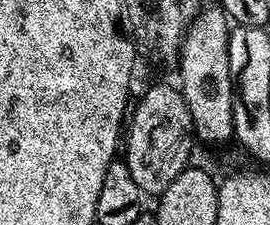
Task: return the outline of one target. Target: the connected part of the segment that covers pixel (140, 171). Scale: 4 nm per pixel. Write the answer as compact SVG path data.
M154 85L138 101L138 106L133 106L128 117L128 132L124 137L124 160L128 171L132 171L132 179L136 179L136 187L144 195L160 195L191 164L190 148L196 145L192 115L188 111L188 103L184 103L181 88L170 85Z

